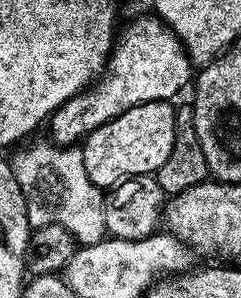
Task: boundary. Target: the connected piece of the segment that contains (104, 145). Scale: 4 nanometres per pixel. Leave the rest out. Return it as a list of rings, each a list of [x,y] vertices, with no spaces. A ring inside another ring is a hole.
[[[171,101],[141,103],[87,134],[81,142],[85,171],[89,171],[89,179],[95,181],[97,188],[110,191],[116,179],[154,175],[173,151],[175,110]]]

